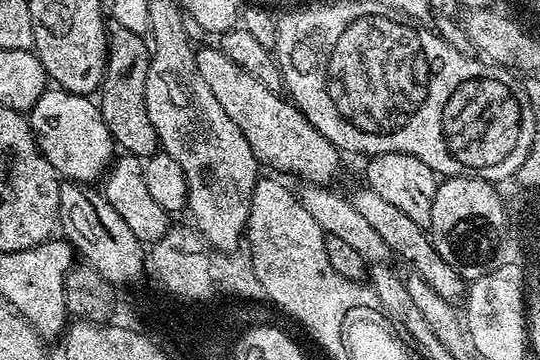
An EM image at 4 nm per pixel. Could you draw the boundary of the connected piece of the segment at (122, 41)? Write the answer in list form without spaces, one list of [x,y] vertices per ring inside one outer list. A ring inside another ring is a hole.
[[[110,21],[106,70],[96,93],[98,110],[102,113],[115,146],[123,154],[143,159],[151,157],[160,149],[156,127],[152,127],[152,119],[148,119],[148,107],[144,103],[151,52],[151,46],[143,34],[133,33],[128,31],[128,27],[120,27],[120,23]]]

